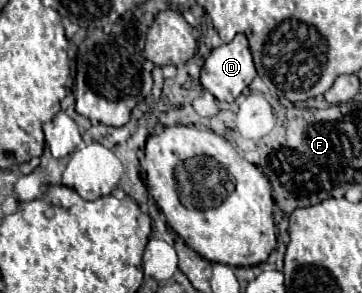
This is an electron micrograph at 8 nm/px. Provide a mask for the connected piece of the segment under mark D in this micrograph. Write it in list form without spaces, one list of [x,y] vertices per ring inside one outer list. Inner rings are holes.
[[[236,35],[230,43],[216,47],[204,61],[200,83],[218,101],[234,101],[256,77],[248,39]]]

